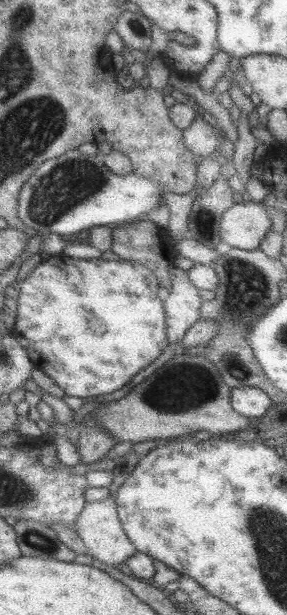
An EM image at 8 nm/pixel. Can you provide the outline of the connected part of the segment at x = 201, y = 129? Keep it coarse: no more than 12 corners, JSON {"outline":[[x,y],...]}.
{"outline":[[197,114],[183,130],[187,148],[207,157],[220,142],[219,128]]}

